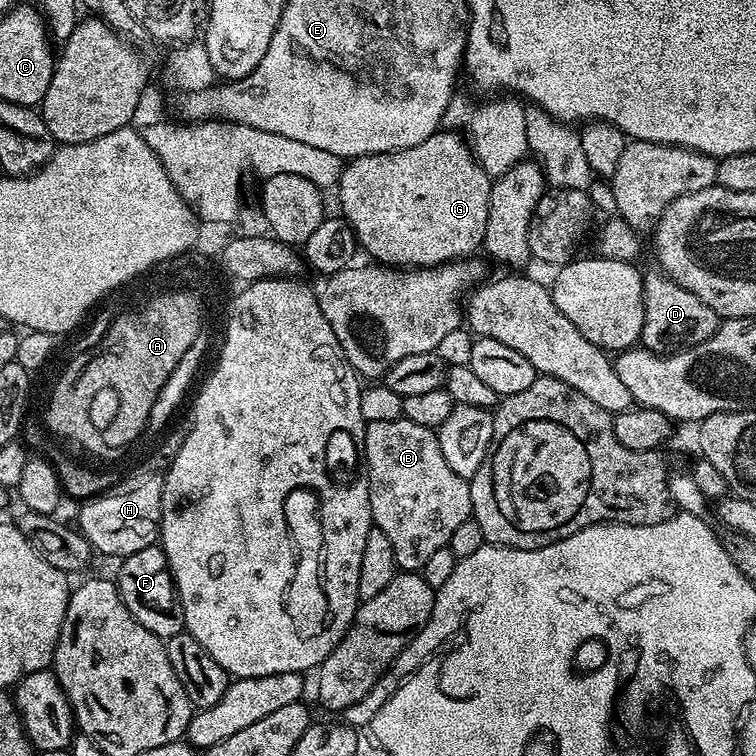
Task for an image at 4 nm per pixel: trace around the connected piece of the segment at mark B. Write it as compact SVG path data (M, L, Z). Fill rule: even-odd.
M403 418L394 422L365 423L362 460L364 464L368 463L366 479L374 527L386 534L399 571L420 572L436 551L448 547L454 530L458 530L462 522L472 519L468 480L450 470L450 462L446 462L442 454L439 435L433 429Z

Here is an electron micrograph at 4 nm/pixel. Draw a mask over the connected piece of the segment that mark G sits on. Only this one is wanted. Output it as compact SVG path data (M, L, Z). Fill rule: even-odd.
M438 130L418 146L358 156L345 163L338 183L339 211L354 230L357 245L363 251L365 248L373 261L401 270L433 268L435 264L475 257L483 249L492 181L459 131Z

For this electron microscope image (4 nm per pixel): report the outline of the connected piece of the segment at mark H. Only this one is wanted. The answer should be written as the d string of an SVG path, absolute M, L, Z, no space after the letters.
M141 472L126 480L121 479L109 491L85 501L77 511L76 526L84 537L92 544L97 553L104 553L115 558L123 558L130 554L144 550L146 546L157 543L159 539L161 520L161 494L164 486L164 477L159 474Z

